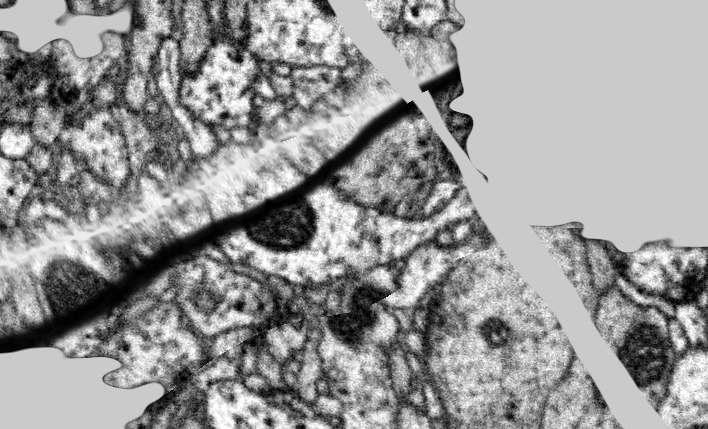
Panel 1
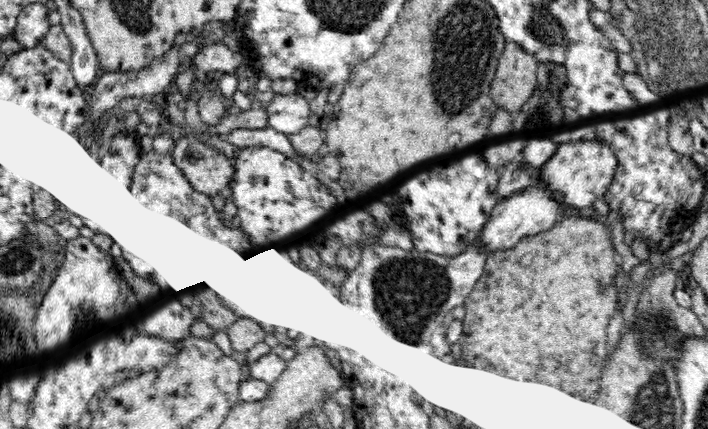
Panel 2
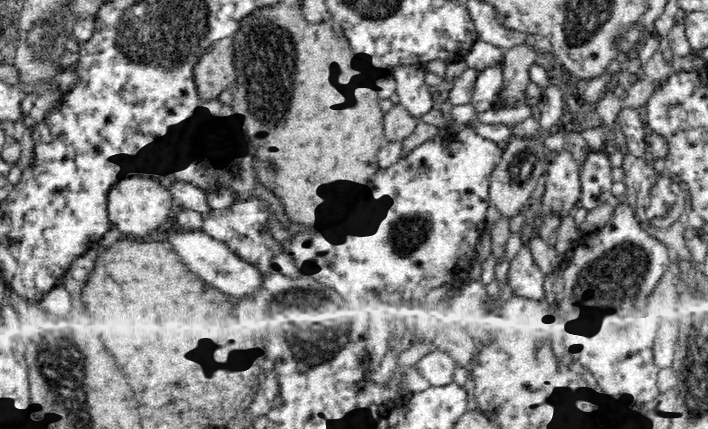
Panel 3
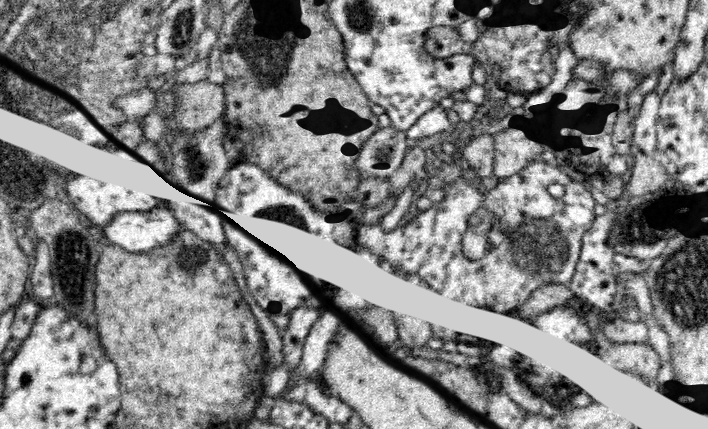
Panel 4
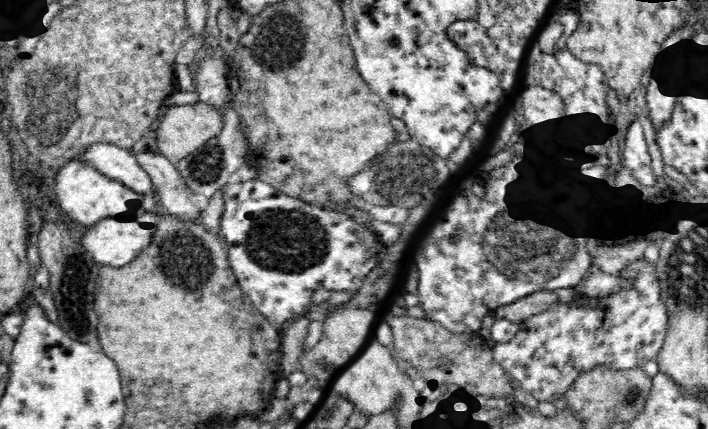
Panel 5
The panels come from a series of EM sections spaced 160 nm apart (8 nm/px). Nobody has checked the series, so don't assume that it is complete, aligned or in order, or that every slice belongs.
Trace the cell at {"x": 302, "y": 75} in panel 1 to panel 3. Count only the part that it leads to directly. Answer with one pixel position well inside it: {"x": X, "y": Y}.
{"x": 414, "y": 93}

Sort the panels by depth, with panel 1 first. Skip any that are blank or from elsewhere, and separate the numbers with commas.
1, 3, 2, 4, 5

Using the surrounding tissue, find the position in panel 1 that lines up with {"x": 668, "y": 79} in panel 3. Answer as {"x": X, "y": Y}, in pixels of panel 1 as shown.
{"x": 48, "y": 88}

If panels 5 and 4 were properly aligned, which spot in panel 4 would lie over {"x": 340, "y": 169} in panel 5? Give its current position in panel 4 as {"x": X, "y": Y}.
{"x": 322, "y": 156}

